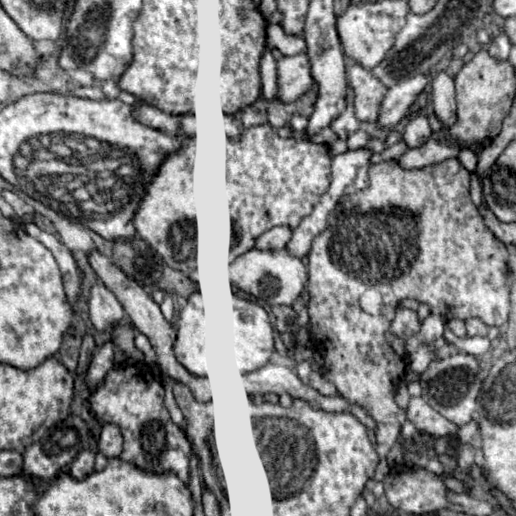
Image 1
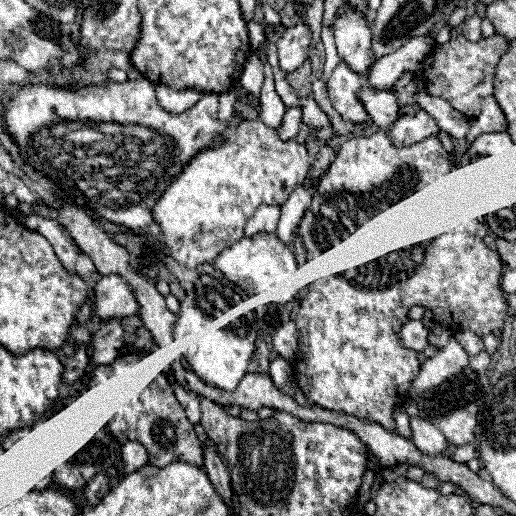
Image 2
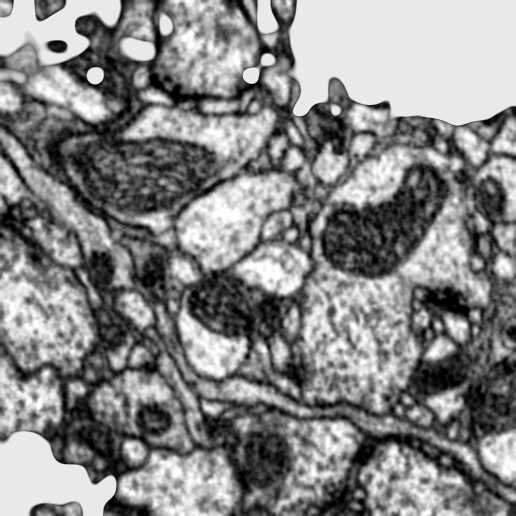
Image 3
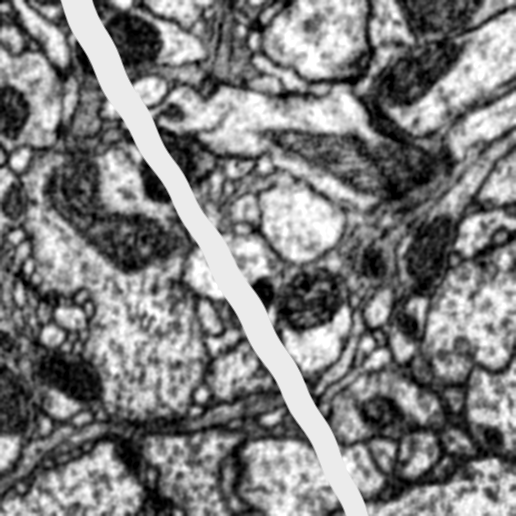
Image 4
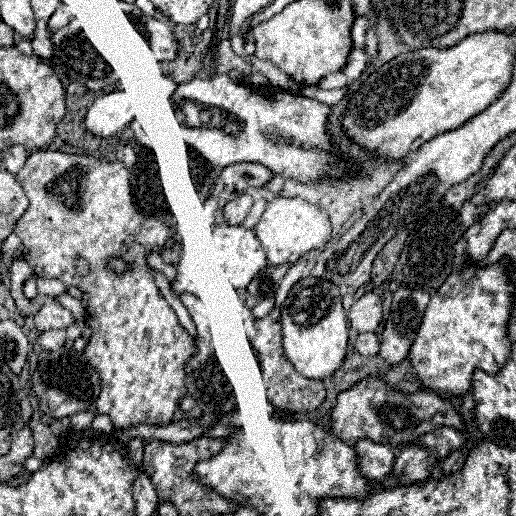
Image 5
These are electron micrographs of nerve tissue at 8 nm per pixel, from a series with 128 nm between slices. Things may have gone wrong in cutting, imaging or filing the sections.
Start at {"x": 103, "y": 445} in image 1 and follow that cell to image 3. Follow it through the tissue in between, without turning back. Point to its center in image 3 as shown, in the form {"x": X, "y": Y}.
{"x": 134, "y": 452}

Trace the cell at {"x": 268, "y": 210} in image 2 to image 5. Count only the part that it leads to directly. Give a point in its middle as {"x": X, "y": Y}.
{"x": 235, "y": 211}

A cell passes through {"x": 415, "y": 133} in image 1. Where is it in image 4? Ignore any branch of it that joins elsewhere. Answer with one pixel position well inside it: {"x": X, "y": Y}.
{"x": 340, "y": 153}

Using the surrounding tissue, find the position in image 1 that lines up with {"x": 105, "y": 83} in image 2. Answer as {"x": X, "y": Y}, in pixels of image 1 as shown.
{"x": 102, "y": 102}

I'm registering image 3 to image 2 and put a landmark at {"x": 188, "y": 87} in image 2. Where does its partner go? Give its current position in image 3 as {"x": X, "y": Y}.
{"x": 198, "y": 104}

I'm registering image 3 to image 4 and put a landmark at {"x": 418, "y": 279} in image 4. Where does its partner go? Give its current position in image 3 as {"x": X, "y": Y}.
{"x": 107, "y": 284}

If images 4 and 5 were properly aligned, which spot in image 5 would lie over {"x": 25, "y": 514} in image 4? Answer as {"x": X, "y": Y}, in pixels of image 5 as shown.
{"x": 20, "y": 515}

